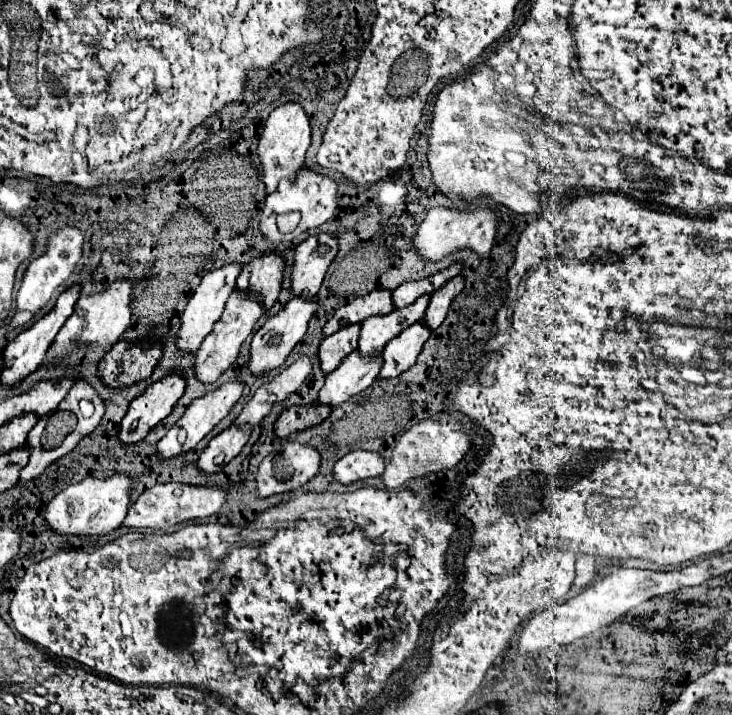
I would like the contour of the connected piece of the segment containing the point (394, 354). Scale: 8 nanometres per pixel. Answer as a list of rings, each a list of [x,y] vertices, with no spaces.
[[[423,321],[413,323],[411,327],[407,327],[407,331],[401,331],[401,333],[399,333],[395,339],[391,339],[391,343],[387,343],[387,347],[383,349],[385,365],[383,365],[381,373],[379,373],[379,377],[381,377],[381,379],[397,377],[397,375],[401,375],[403,371],[407,371],[407,369],[415,363],[415,359],[417,359],[421,347],[423,347],[423,343],[425,343],[429,337],[431,337],[431,329],[429,329]]]

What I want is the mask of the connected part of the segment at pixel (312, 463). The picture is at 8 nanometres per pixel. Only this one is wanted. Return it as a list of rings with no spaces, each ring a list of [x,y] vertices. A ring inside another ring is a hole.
[[[283,439],[275,453],[269,453],[257,471],[257,489],[261,497],[285,493],[301,487],[317,475],[321,453],[317,447]]]

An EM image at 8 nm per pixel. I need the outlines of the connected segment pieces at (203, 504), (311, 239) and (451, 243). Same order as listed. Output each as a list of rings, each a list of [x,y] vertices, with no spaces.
[[[159,483],[151,489],[145,489],[139,499],[129,507],[129,513],[123,521],[125,527],[153,527],[167,529],[177,523],[205,519],[209,515],[217,515],[219,509],[227,501],[229,487],[209,487],[209,485],[191,485],[191,483]]]
[[[333,233],[309,235],[305,241],[301,241],[295,249],[295,265],[291,275],[293,295],[303,293],[305,289],[315,295],[321,289],[329,265],[337,257],[337,251],[339,245]]]
[[[433,207],[429,209],[427,217],[419,225],[415,233],[415,247],[421,257],[429,261],[443,259],[451,251],[469,247],[477,255],[489,255],[493,241],[497,235],[497,217],[495,211],[489,207],[477,207],[473,211],[461,211],[461,209],[451,209],[451,207]]]

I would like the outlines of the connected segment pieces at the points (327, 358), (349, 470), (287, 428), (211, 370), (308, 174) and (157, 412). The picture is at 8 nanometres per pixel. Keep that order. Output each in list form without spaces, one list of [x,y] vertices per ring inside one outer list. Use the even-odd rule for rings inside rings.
[[[353,323],[351,327],[343,327],[335,335],[329,335],[323,339],[319,347],[319,359],[321,359],[321,369],[325,373],[333,371],[343,361],[345,355],[357,349],[355,343],[359,341],[359,327],[361,325]]]
[[[351,451],[341,457],[333,467],[333,477],[339,483],[353,483],[365,477],[377,477],[385,471],[385,459],[377,451]]]
[[[311,403],[311,405],[293,405],[285,409],[279,419],[275,421],[275,435],[287,437],[289,433],[307,429],[311,425],[321,423],[327,415],[331,413],[331,407],[321,405],[321,403]]]
[[[233,291],[229,295],[227,305],[223,309],[223,315],[215,323],[211,335],[207,335],[207,339],[203,339],[203,343],[201,343],[199,351],[197,351],[195,371],[197,371],[197,377],[203,383],[213,383],[237,359],[243,341],[247,339],[247,335],[251,333],[253,325],[257,323],[257,319],[263,313],[265,313],[263,307],[259,307],[259,303],[255,303],[255,299],[251,299],[251,291],[243,291],[243,295],[239,295],[239,291]]]
[[[305,165],[305,167],[301,167],[297,171],[297,175],[295,175],[293,181],[289,181],[289,183],[281,181],[279,187],[273,193],[267,195],[265,209],[263,209],[263,215],[261,215],[261,231],[265,233],[265,237],[269,241],[291,241],[299,233],[323,225],[327,219],[333,217],[335,211],[337,211],[337,183],[329,175],[317,173],[315,169],[311,169],[311,167]],[[287,211],[301,211],[301,221],[299,221],[299,225],[297,225],[295,231],[281,233],[277,229],[277,215],[279,213],[287,213]]]
[[[181,371],[165,373],[163,379],[153,381],[145,387],[143,395],[135,397],[129,405],[127,415],[121,421],[119,439],[123,443],[137,443],[141,441],[151,427],[163,421],[173,405],[185,391],[185,377]]]

